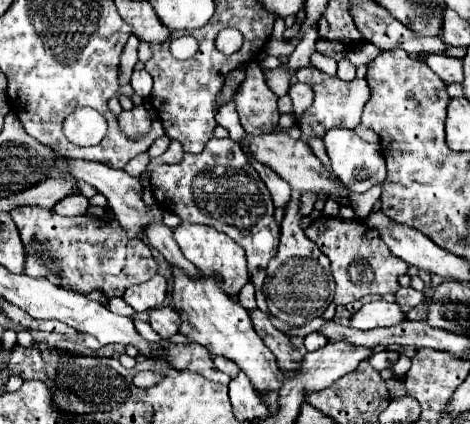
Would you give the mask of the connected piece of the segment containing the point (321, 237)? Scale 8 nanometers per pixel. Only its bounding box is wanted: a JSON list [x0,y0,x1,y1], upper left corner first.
[304,216,408,304]

